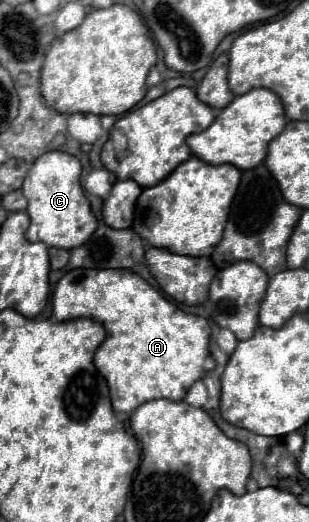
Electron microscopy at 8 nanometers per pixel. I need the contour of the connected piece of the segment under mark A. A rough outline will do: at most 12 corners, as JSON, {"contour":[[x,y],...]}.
{"contour":[[71,270],[57,320],[107,338],[95,366],[115,412],[183,400],[209,356],[207,320],[137,274]]}

